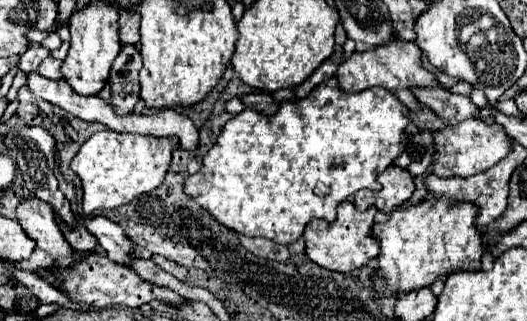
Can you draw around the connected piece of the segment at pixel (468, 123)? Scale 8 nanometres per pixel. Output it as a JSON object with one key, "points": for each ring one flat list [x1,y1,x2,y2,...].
{"points":[[470,118,454,126,432,130,432,134,434,134,434,148,436,148,432,172,440,178,450,178,450,176,466,178,466,176,484,172,510,152,510,138,504,134,502,126,498,124,488,126,484,120,478,120,478,118]]}

